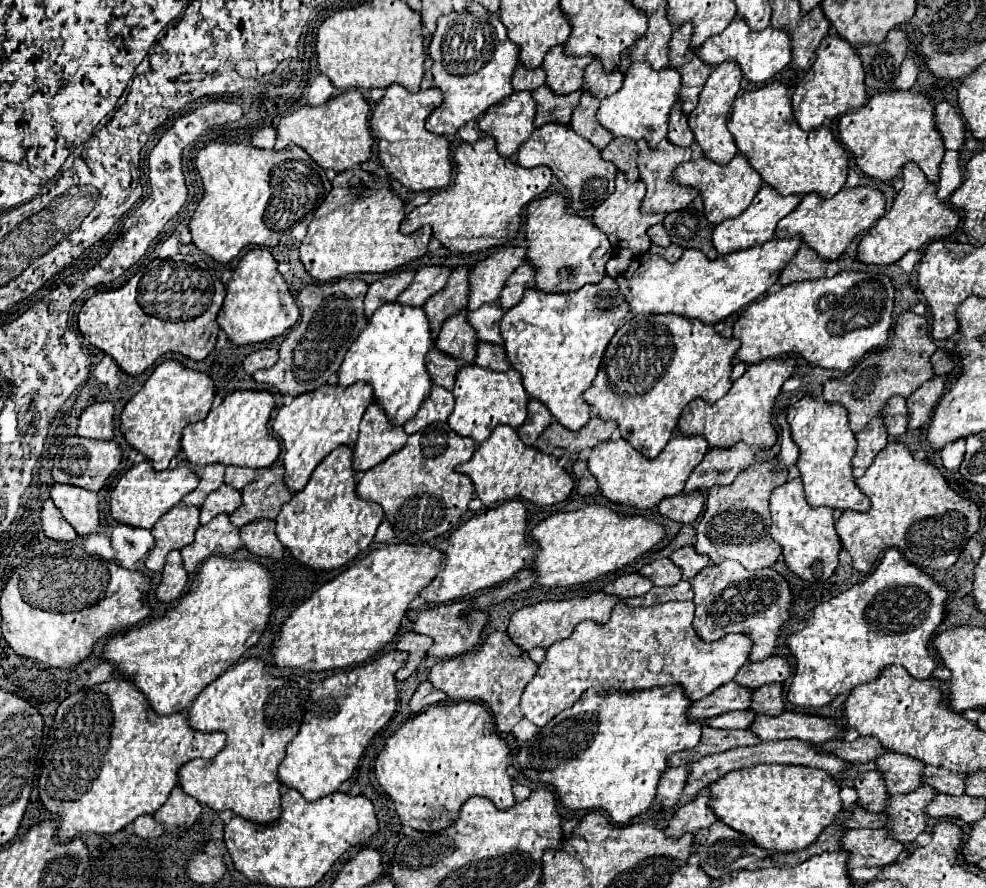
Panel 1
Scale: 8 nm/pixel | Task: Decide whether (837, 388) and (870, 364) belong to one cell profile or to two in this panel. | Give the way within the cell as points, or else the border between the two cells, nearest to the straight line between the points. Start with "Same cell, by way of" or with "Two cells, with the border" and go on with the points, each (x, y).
Same cell, by way of (854, 375)

